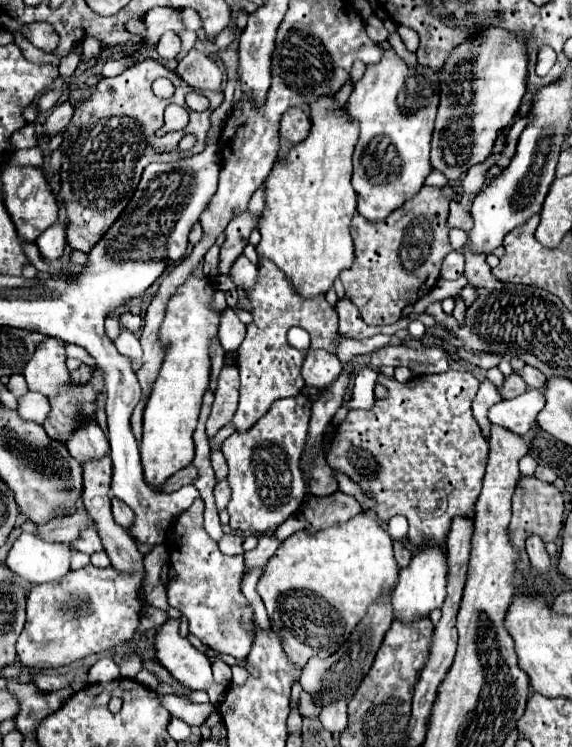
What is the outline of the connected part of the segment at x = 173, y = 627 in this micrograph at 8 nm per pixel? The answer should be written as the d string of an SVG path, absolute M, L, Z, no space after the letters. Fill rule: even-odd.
M169 619L157 629L153 647L157 661L183 687L197 691L213 685L209 659L179 635L179 619Z

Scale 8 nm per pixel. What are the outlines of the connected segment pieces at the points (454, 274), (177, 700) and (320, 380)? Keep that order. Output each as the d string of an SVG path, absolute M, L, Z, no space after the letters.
M451 251L441 267L441 277L443 279L459 279L463 275L463 257L459 251Z
M159 695L161 703L169 709L169 713L181 721L185 721L189 727L199 727L205 723L205 719L209 717L213 705L211 703L187 703L177 695Z
M311 349L303 363L303 379L305 385L313 385L317 389L325 389L337 379L341 373L341 361L337 355L325 349Z

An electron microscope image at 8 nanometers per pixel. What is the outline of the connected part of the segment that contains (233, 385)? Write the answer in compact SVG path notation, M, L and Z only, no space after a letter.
M225 363L219 373L213 409L207 419L207 437L213 437L221 427L225 427L233 419L237 411L237 399L239 399L239 371L235 363Z

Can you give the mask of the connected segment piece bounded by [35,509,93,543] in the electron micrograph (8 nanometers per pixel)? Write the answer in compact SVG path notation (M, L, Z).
M83 511L71 515L71 517L65 517L65 519L53 519L45 525L37 525L37 537L41 541L49 541L49 543L71 543L77 533L81 531L81 527L93 523L91 517Z

